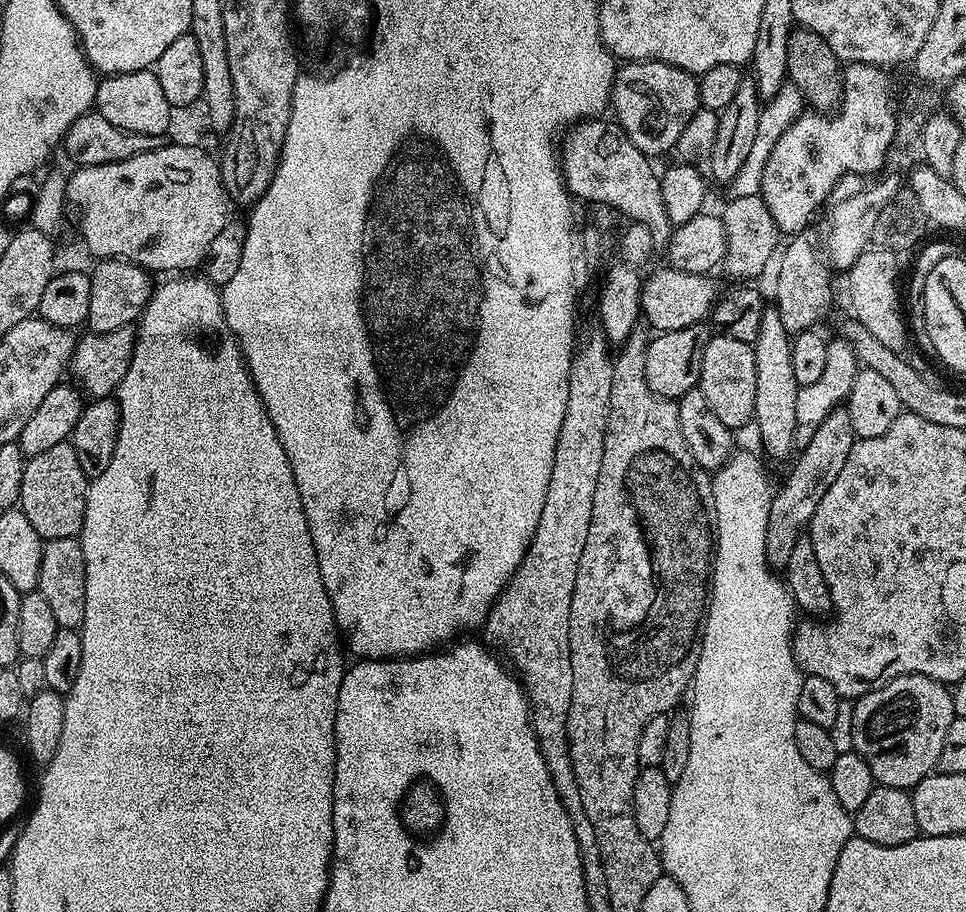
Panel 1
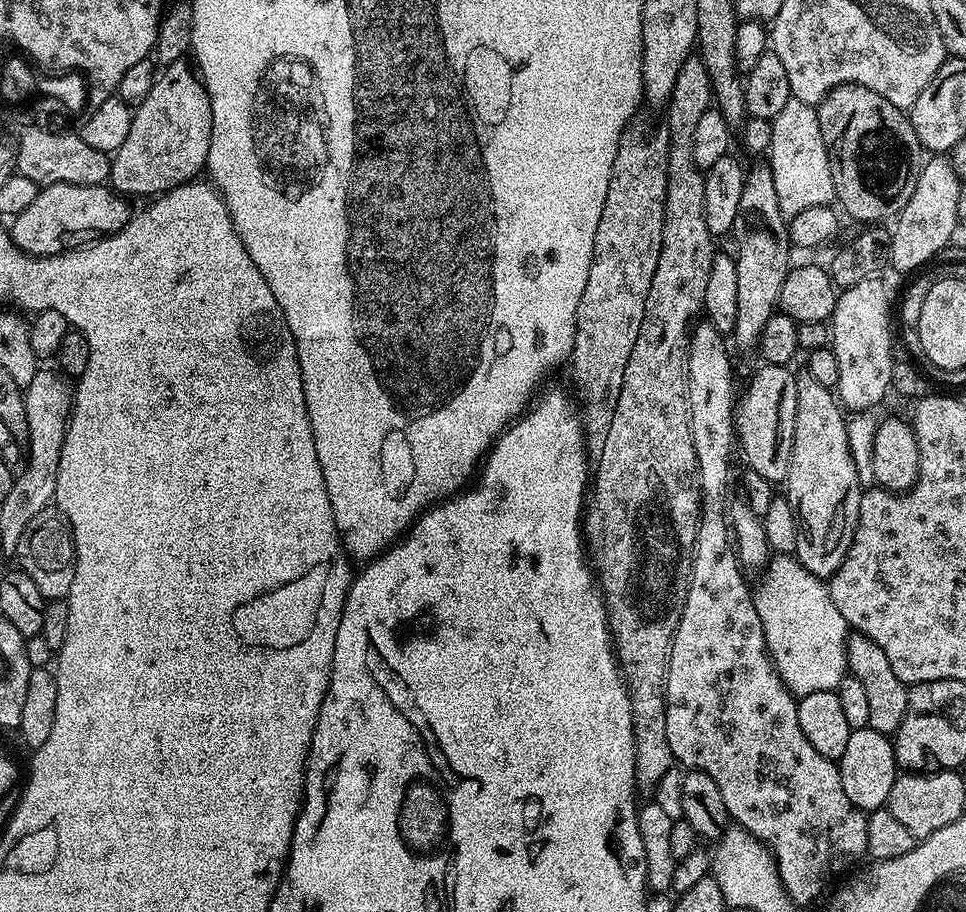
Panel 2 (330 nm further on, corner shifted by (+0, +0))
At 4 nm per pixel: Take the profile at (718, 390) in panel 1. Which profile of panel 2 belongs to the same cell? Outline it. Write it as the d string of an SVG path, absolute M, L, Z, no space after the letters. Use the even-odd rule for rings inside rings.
M765 363L752 376L744 401L734 408L734 423L738 452L744 455L747 467L754 474L762 474L774 486L780 486L788 479L790 450L794 446L794 406L796 397L796 376L791 367L783 364Z

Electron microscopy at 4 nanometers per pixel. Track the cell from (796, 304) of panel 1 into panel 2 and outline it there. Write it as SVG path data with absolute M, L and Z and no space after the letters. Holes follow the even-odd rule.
M804 370L796 376L796 397L794 446L786 481L786 497L797 522L794 555L810 574L827 578L842 566L854 540L862 495L860 472L850 450L846 412L833 389L822 386Z

